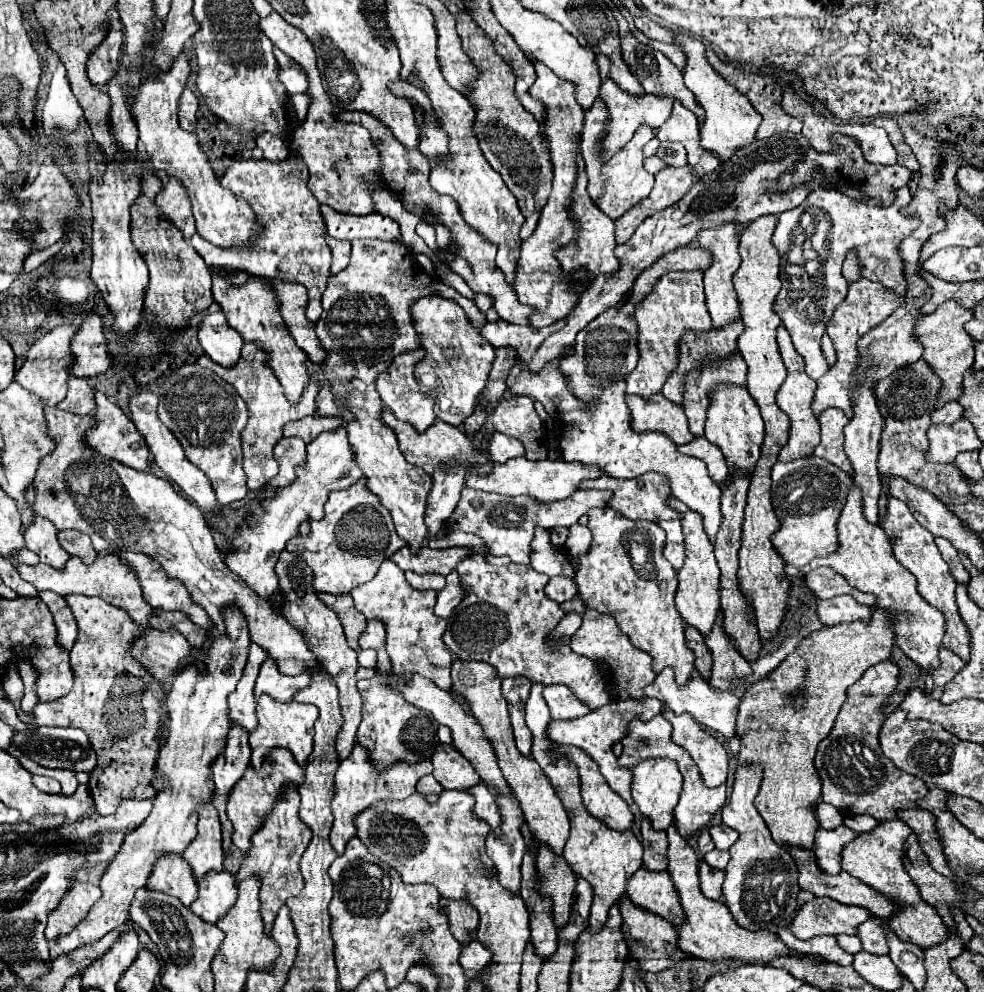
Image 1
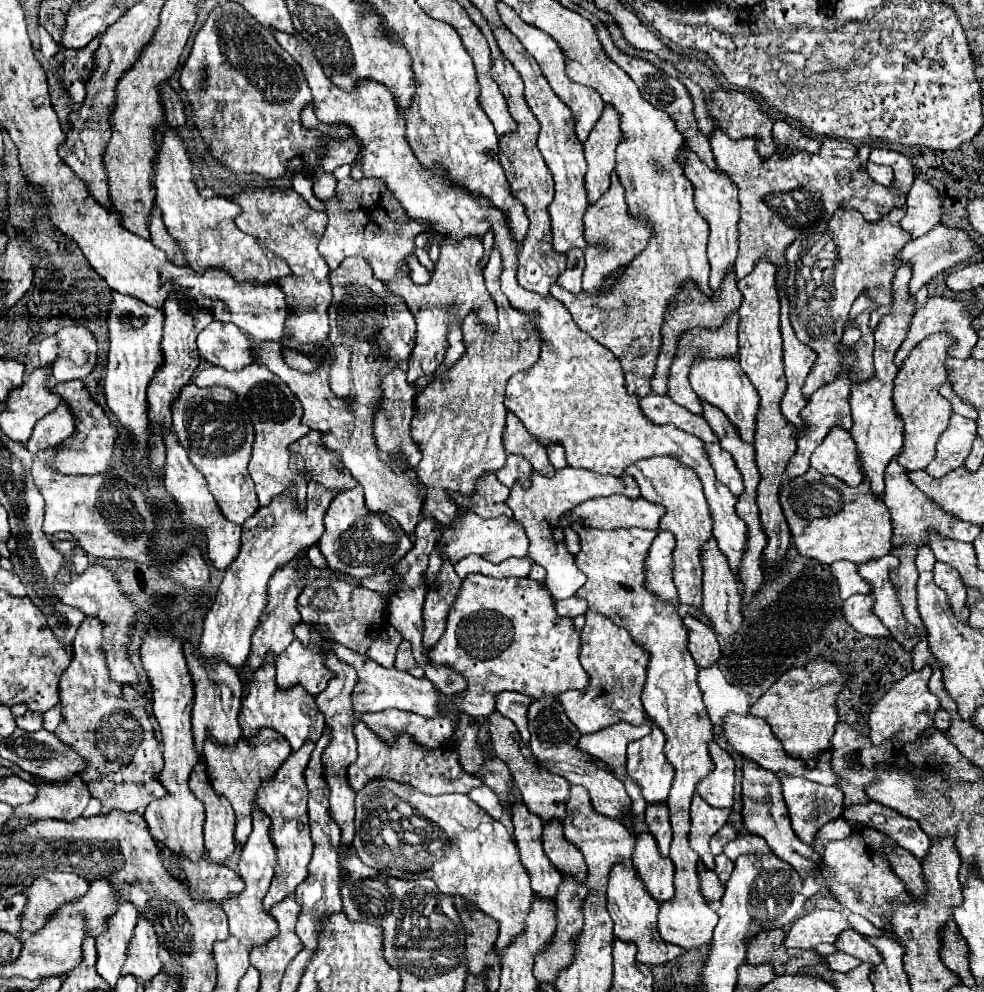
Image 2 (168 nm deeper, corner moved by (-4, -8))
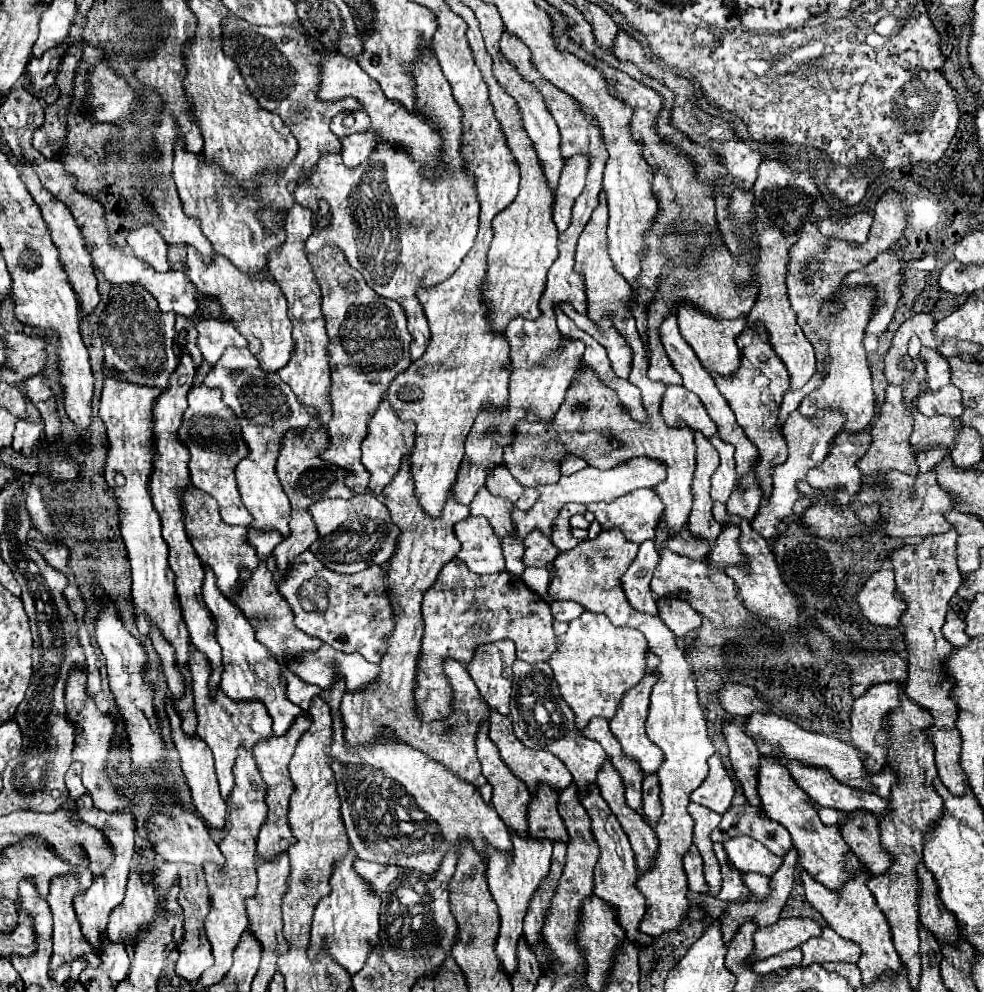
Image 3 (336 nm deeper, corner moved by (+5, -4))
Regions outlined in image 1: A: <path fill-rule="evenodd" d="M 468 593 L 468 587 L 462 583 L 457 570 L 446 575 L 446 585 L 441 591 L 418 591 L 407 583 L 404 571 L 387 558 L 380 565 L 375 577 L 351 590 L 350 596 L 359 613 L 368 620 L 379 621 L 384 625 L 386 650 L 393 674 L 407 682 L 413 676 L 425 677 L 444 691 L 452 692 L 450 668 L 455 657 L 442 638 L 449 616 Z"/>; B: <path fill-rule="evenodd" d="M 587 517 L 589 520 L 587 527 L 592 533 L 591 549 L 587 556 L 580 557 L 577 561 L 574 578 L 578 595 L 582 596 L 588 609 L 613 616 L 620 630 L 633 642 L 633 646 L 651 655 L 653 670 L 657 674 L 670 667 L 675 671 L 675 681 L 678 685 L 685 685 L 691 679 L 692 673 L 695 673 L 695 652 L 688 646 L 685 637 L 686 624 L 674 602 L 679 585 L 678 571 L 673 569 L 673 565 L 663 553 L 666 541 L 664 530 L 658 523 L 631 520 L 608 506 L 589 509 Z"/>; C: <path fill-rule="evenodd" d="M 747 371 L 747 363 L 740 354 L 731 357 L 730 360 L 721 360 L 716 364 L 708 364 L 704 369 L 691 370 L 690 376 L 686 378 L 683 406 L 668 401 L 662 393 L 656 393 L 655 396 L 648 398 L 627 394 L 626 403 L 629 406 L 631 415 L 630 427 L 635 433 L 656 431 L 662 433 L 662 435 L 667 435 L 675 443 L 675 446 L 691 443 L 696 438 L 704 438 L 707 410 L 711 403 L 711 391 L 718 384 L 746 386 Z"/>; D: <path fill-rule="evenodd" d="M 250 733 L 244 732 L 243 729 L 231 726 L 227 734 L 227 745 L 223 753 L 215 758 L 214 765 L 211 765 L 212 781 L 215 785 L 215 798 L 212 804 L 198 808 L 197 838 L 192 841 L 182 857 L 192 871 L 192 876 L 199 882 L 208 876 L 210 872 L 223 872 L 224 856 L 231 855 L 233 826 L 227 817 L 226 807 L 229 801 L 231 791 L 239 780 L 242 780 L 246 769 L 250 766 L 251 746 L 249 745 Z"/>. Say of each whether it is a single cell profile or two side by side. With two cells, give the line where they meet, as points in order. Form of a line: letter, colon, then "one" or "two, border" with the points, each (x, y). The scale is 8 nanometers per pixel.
A: two, border (436, 592), (433, 611), (439, 616), (447, 618)
B: one
C: two, border (683, 406), (688, 431), (695, 438)
D: two, border (212, 803), (217, 811), (221, 828), (221, 847), (224, 855)

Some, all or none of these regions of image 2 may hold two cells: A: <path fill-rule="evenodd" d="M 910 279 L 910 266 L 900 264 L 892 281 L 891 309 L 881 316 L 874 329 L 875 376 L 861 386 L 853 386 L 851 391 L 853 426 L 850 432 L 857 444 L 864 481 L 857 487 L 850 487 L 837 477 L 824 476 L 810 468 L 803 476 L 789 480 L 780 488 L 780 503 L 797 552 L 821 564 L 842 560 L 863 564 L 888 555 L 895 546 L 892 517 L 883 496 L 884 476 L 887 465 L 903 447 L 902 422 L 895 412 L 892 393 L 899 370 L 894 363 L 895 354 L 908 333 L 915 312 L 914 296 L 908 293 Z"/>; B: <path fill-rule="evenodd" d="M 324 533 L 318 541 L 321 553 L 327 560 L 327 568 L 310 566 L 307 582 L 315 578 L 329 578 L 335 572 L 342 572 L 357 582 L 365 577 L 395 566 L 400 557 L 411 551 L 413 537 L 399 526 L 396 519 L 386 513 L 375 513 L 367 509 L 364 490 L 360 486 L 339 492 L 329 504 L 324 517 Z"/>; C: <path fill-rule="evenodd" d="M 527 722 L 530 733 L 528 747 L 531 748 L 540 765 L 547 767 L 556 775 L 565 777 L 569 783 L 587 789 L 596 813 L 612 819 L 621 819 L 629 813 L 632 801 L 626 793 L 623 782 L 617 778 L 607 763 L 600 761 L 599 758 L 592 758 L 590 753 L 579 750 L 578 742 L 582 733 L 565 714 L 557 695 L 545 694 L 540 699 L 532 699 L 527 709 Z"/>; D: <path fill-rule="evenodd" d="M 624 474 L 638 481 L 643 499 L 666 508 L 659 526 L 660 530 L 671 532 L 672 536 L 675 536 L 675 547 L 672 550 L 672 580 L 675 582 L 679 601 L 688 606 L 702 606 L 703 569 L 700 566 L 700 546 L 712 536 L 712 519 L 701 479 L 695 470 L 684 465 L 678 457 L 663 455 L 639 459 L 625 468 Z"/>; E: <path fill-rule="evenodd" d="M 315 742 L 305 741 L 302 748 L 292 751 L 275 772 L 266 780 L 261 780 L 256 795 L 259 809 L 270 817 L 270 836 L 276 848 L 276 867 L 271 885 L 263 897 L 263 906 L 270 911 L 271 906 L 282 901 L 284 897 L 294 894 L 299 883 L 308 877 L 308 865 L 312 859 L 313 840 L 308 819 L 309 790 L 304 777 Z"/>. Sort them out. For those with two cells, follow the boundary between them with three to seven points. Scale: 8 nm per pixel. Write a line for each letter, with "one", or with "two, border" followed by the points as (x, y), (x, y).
A: two, border (864, 480), (867, 479), (870, 487), (876, 493), (882, 495)
B: one
C: one
D: one
E: one

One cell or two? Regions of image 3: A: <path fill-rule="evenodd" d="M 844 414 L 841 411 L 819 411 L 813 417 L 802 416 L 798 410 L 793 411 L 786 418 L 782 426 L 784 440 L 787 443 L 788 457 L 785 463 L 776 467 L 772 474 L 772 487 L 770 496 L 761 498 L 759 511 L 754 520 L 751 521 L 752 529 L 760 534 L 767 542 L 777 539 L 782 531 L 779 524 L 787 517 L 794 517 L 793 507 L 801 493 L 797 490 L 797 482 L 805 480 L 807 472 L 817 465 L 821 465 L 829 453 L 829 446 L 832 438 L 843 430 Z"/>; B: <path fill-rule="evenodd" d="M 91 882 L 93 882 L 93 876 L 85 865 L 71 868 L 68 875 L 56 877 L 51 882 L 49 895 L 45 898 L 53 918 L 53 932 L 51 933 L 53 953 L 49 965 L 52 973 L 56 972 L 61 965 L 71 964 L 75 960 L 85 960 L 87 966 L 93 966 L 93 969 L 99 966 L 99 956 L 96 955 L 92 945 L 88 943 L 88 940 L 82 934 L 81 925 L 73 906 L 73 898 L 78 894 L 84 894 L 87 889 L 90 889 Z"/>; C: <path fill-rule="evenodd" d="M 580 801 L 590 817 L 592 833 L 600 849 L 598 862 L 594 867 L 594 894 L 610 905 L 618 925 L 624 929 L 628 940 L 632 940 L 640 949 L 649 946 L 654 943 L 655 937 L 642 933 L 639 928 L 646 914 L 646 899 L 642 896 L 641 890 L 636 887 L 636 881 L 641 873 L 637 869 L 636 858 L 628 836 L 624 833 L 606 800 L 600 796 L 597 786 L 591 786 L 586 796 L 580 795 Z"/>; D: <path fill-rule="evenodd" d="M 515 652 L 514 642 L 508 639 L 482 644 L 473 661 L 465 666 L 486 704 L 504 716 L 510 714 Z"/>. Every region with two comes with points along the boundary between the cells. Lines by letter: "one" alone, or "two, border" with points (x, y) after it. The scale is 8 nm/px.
A: one
B: one
C: one
D: one

